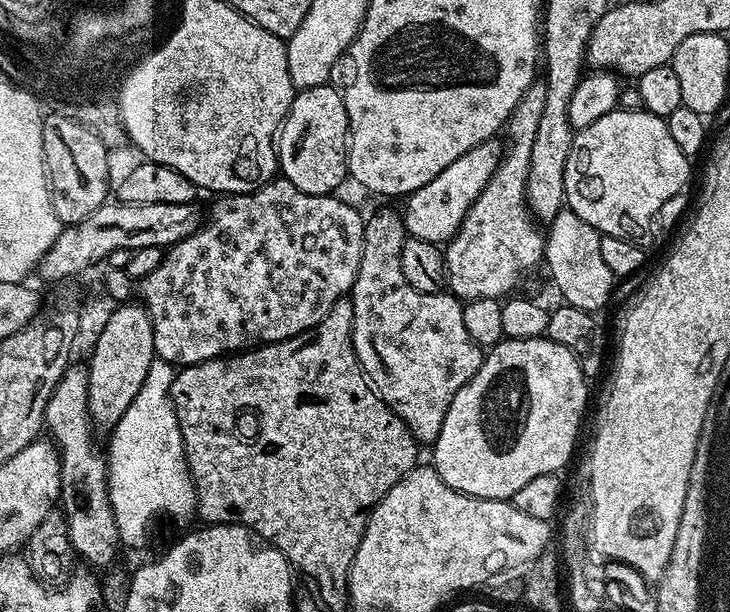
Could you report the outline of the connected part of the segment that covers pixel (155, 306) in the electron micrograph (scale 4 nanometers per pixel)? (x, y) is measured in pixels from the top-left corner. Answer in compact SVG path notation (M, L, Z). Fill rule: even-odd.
M273 178L269 184L263 184L256 192L246 192L243 194L224 194L219 197L220 200L212 209L207 209L206 223L201 226L194 234L190 234L190 238L186 238L182 242L173 244L171 248L167 249L163 253L163 260L161 264L153 270L147 277L142 280L139 285L140 296L145 310L148 312L148 317L152 323L152 329L154 330L154 350L156 351L159 359L165 360L167 364L173 366L187 366L189 364L201 364L207 360L216 360L220 356L225 354L235 354L241 350L247 350L249 348L255 348L261 344L276 344L279 340L289 340L291 336L297 336L302 334L306 330L313 328L318 322L322 322L322 318L326 318L326 314L330 314L330 306L334 306L334 302L345 299L351 293L354 282L358 278L358 266L362 262L362 246L364 245L364 221L365 217L360 216L360 212L356 208L351 208L344 200L339 200L339 195L329 194L327 196L315 196L314 194L306 194L302 190L298 190L298 186L294 186L288 180L283 178Z

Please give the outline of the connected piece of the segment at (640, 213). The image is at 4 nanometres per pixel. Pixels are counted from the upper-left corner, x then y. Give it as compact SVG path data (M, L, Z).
M617 110L598 118L590 126L579 129L572 137L570 158L566 158L566 190L564 199L582 222L590 222L601 236L644 242L656 215L688 184L690 158L678 150L670 138L668 121L653 112Z

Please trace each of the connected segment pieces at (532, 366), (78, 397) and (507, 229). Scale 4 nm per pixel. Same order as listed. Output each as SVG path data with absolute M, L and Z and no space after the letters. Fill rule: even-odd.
M547 335L522 338L521 340L505 338L499 344L487 349L478 374L474 374L474 378L470 378L470 382L466 382L466 386L462 386L462 390L458 390L458 394L454 394L454 402L450 402L450 410L446 410L442 430L431 449L431 452L433 451L431 463L442 478L442 482L446 482L454 490L465 492L468 496L477 496L487 500L511 501L512 496L518 494L518 490L522 490L522 486L526 486L526 482L538 478L538 474L559 473L560 468L567 466L568 459L571 458L572 451L576 448L576 435L580 432L580 419L583 418L584 407L588 404L588 384L589 381L582 374L574 354L570 354L570 350L566 350L566 346L558 346L558 342L548 339Z
M73 363L62 374L62 378L58 382L58 386L54 390L54 394L50 394L50 402L44 411L44 423L47 431L52 431L52 433L50 433L51 439L55 443L57 452L60 453L60 498L58 504L68 521L68 533L70 534L72 551L73 553L78 554L79 559L81 556L82 559L89 560L92 564L108 564L115 558L116 551L121 551L122 545L120 543L120 539L118 538L118 526L114 522L114 510L110 506L110 494L108 493L108 462L105 453L102 451L101 445L99 448L99 446L96 445L95 438L92 437L92 432L94 433L94 425L88 418L88 370L83 363Z
M537 78L510 114L506 125L508 145L503 145L500 161L490 182L486 182L474 206L470 206L462 226L443 249L447 291L461 301L511 297L517 291L515 288L523 282L524 275L544 264L545 233L528 208L526 178L538 122L542 119L545 106L546 82Z

